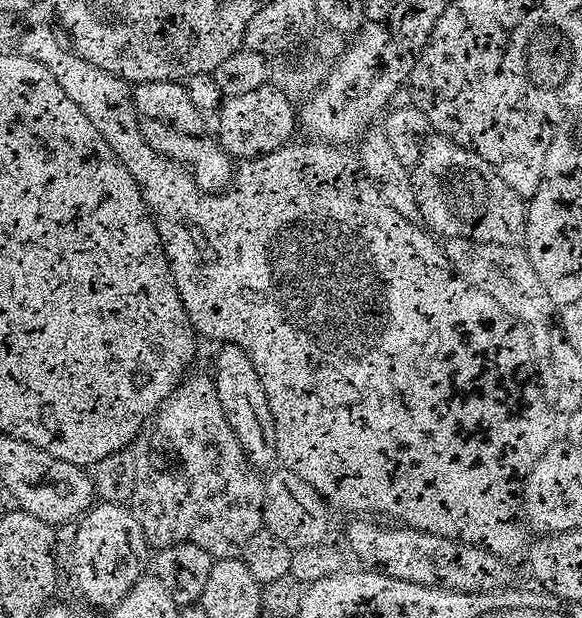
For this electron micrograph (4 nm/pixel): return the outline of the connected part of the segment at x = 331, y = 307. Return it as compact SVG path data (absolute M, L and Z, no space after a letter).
M46 22L27 25L16 43L17 53L40 60L40 64L56 76L60 88L64 88L64 93L76 103L76 108L88 116L96 132L104 136L104 144L116 152L116 160L132 172L132 180L136 180L144 196L144 204L156 224L156 232L160 232L164 252L170 261L170 271L176 280L176 292L180 292L184 312L188 312L195 335L202 337L203 334L217 344L244 348L252 364L256 364L260 384L264 384L264 392L268 396L268 408L272 408L277 461L285 469L296 472L296 476L308 480L308 484L312 484L312 488L316 488L316 492L320 492L331 507L355 510L353 513L358 516L387 514L395 518L395 523L411 526L413 530L432 532L436 536L473 546L482 545L488 552L505 559L509 559L510 554L516 553L522 545L525 547L527 542L522 531L523 523L514 519L520 514L522 483L528 472L532 472L536 460L540 460L540 456L544 456L546 449L556 440L556 415L548 408L542 389L532 377L534 350L530 346L529 329L516 321L503 306L496 304L488 292L480 292L480 288L470 286L459 278L448 264L445 249L439 243L437 246L433 242L435 239L419 223L404 220L400 212L384 204L384 196L380 196L371 182L362 177L351 155L349 158L345 149L333 144L317 140L306 140L303 146L287 144L271 154L243 161L233 175L233 184L222 193L201 193L194 182L193 173L186 166L154 151L142 138L131 83L112 76L112 72L104 72L104 68L96 68L96 64L88 64L88 60L71 52L64 45L59 31L51 26Z

